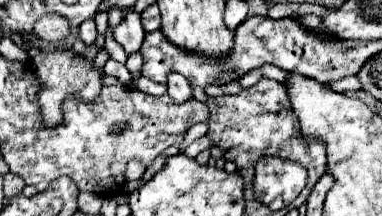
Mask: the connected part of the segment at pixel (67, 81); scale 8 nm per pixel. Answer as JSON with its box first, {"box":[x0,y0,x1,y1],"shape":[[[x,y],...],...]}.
{"box":[32,49,104,125],"shape":[[[56,49],[50,53],[38,53],[36,57],[32,57],[32,65],[34,65],[36,77],[42,85],[38,97],[40,97],[40,105],[42,105],[44,123],[48,123],[48,125],[58,125],[62,121],[60,107],[62,107],[62,101],[66,97],[78,93],[78,95],[82,95],[84,101],[92,101],[100,95],[104,71],[96,69],[92,65],[92,61],[76,55],[72,49]]]}

